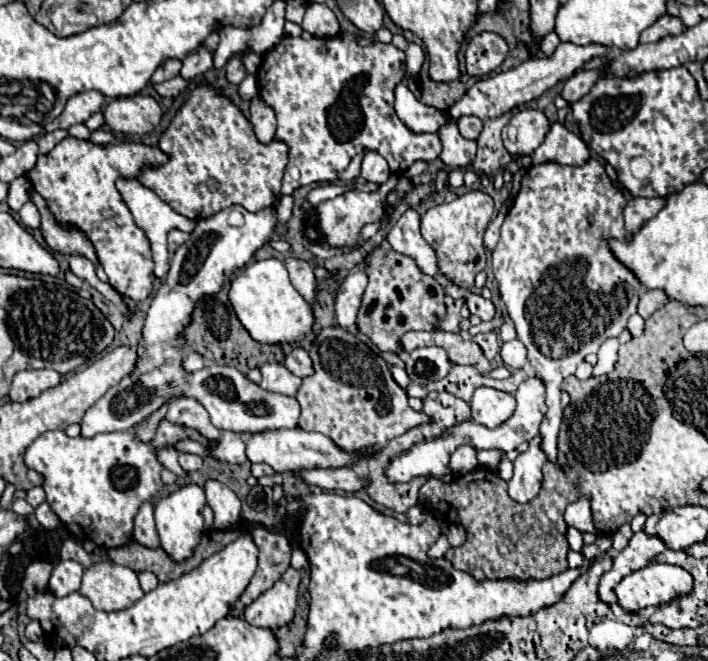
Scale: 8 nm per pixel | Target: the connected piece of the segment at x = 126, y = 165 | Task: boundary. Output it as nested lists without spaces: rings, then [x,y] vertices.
[[[65,137],[53,151],[39,157],[29,171],[35,191],[47,201],[57,221],[75,225],[95,245],[99,263],[103,265],[109,285],[123,297],[139,303],[151,293],[153,283],[153,259],[145,233],[135,227],[129,209],[123,205],[121,195],[115,189],[117,177],[137,177],[143,165],[163,165],[169,157],[159,147],[147,147],[141,143],[117,143],[95,145],[91,141],[79,141]]]

